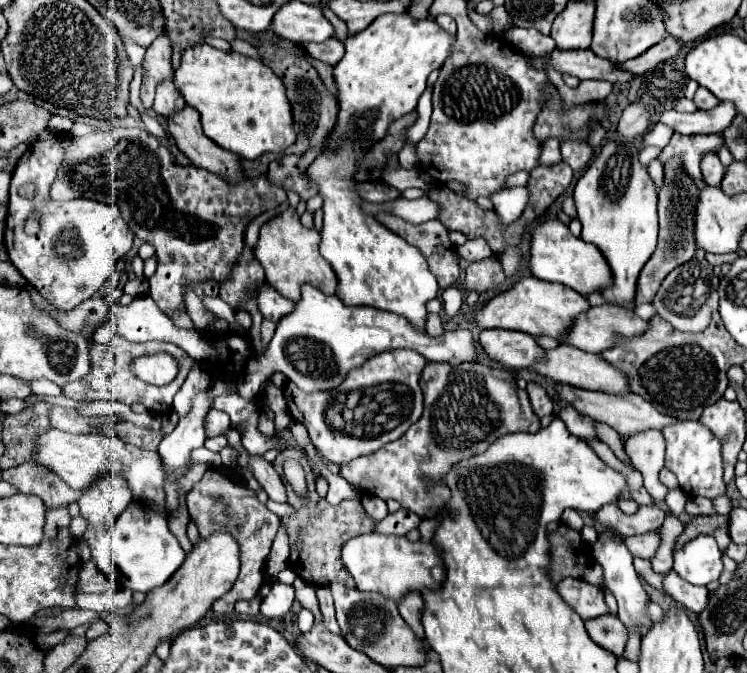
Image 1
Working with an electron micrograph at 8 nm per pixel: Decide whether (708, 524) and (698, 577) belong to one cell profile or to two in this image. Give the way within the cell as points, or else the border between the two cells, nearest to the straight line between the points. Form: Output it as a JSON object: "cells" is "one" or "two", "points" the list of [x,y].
{"cells":"two","points":[[675,548],[684,546],[684,543],[696,539],[700,535],[711,535],[716,539],[720,551],[724,553]]}

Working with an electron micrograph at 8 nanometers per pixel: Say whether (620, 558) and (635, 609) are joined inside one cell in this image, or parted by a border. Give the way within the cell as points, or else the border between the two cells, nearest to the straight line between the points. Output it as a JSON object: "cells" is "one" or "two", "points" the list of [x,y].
{"cells":"one","points":[[627,584]]}

